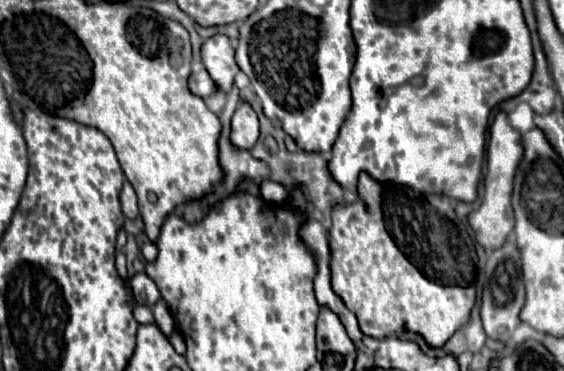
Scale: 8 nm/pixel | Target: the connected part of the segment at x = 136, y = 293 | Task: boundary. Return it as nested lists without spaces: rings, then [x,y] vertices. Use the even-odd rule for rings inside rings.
[[[135,273],[131,279],[129,279],[129,285],[131,285],[131,291],[133,291],[133,297],[139,305],[147,305],[147,307],[153,307],[157,301],[159,301],[159,289],[157,285],[151,281],[151,277],[147,277],[147,273]]]

